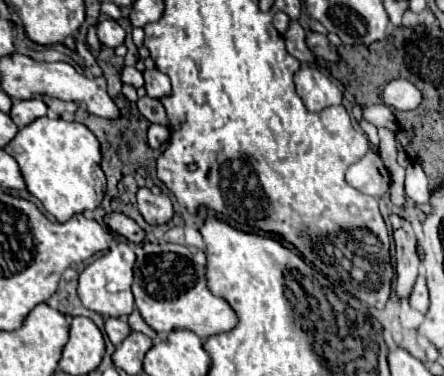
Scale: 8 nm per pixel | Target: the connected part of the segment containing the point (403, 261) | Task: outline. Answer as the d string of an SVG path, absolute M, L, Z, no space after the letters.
M391 215L391 225L393 225L395 259L397 259L395 295L399 301L403 301L403 299L409 299L413 291L413 283L417 279L421 259L417 255L417 237L411 223L399 215Z

